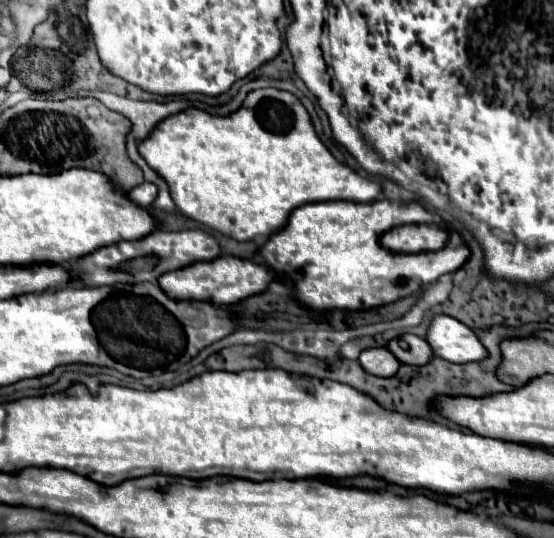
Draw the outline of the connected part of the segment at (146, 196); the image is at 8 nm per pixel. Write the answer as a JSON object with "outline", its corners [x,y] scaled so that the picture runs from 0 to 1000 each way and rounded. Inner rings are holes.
{"outline":[[[258,338],[258,342],[251,342],[247,349],[240,349],[236,357],[229,357],[229,368],[233,368],[236,375],[258,383],[258,387],[273,383],[276,372],[280,372],[280,364],[283,364],[283,349],[280,349],[276,342],[269,342],[269,338]]]}

